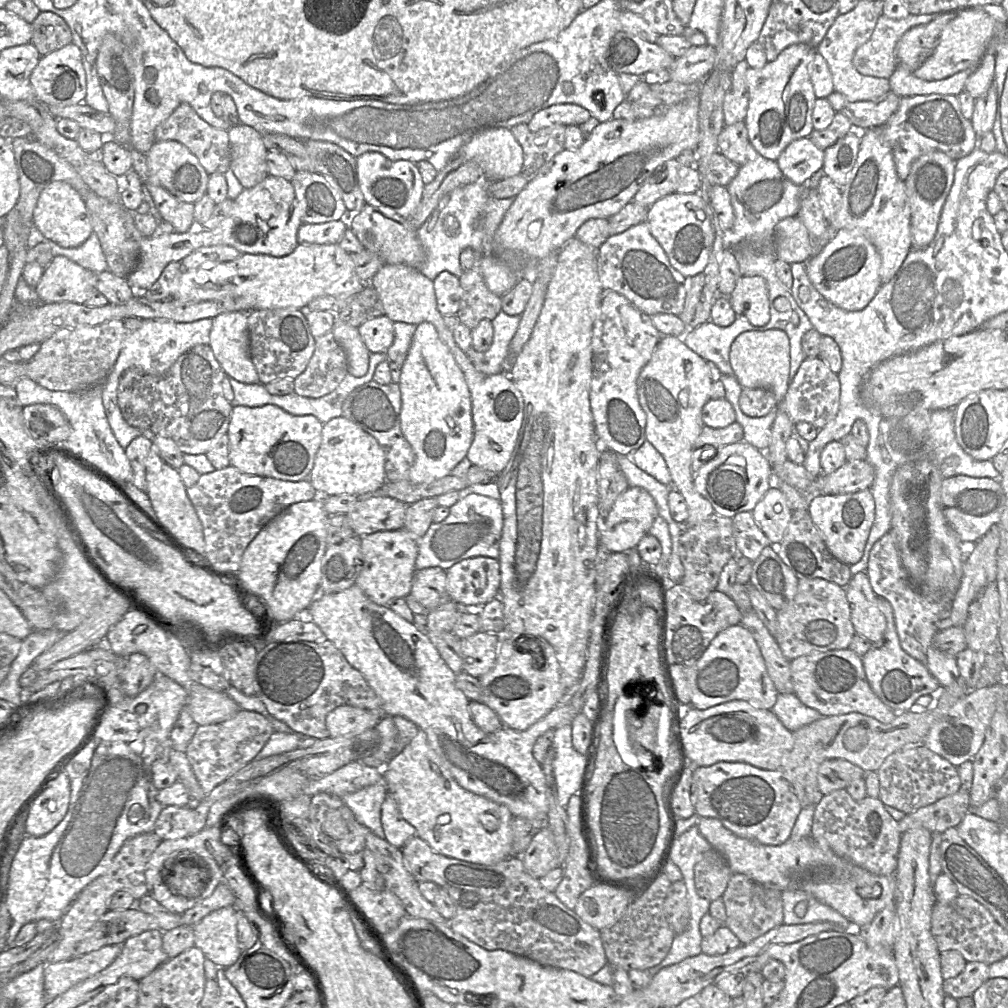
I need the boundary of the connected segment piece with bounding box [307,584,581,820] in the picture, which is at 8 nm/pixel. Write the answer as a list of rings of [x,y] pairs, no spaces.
[[[353,585],[346,590],[333,593],[333,594],[320,594],[316,597],[307,609],[307,614],[311,620],[321,629],[324,636],[329,640],[346,658],[349,664],[358,670],[368,684],[375,691],[381,701],[381,710],[384,715],[387,716],[402,716],[412,721],[417,727],[424,731],[430,747],[440,757],[445,767],[450,771],[456,782],[464,789],[473,792],[477,795],[484,796],[494,802],[505,805],[514,817],[523,817],[531,820],[545,820],[548,813],[548,797],[547,797],[547,784],[546,778],[542,770],[541,764],[533,756],[533,747],[537,738],[545,733],[547,730],[555,730],[563,725],[571,724],[573,718],[581,712],[577,712],[577,709],[570,703],[570,695],[566,697],[562,702],[557,704],[552,710],[550,710],[545,716],[532,724],[526,730],[515,730],[507,726],[502,726],[499,730],[492,733],[486,733],[482,731],[472,720],[468,704],[470,700],[465,694],[456,687],[455,677],[456,674],[447,666],[444,660],[441,658],[437,649],[429,640],[426,632],[420,632],[417,630],[413,623],[407,622],[402,617],[394,613],[386,606],[380,606],[372,602],[357,586]]]

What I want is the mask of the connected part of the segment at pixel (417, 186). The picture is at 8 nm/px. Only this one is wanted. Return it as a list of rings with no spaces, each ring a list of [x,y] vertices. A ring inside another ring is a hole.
[[[366,152],[356,158],[360,189],[366,204],[391,209],[409,219],[421,202],[424,182],[417,165],[407,160],[391,161],[378,152]]]

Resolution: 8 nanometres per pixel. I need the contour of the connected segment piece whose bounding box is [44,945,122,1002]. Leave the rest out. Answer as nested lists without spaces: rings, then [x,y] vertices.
[[[106,945],[77,958],[47,963],[44,969],[44,991],[47,1002],[104,970],[120,954],[121,947],[121,945]]]

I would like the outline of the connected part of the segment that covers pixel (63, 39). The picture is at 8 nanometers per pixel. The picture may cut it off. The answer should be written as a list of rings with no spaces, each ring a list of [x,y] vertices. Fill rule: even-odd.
[[[40,11],[31,23],[31,43],[41,56],[59,50],[72,43],[68,24],[59,15],[50,11]]]

